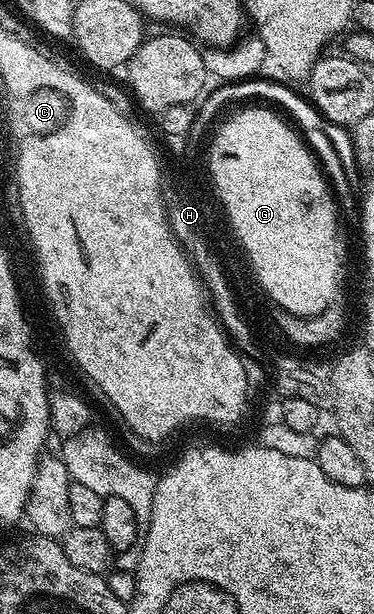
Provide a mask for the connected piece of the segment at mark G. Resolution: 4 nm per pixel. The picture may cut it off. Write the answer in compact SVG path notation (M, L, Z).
M242 107L238 110L239 113L234 113L230 118L227 119L226 122L223 123L222 126L219 127L218 130L213 130L212 136L214 138L208 141L209 147L213 150L213 171L214 178L217 178L218 189L221 190L222 197L225 198L226 205L229 205L230 215L233 217L234 225L237 226L238 234L241 234L242 241L245 241L245 245L248 249L250 249L250 256L253 257L254 265L257 265L258 273L261 274L262 282L264 285L262 286L263 292L267 294L271 301L273 301L280 308L285 309L290 313L295 313L296 316L315 316L318 312L324 311L331 304L336 301L336 298L339 296L338 293L338 209L339 206L336 204L336 198L332 192L332 186L329 181L326 180L326 174L322 172L321 165L318 164L313 153L310 152L305 140L296 132L295 126L293 124L285 125L284 122L281 121L280 118L277 117L276 114L273 113L275 110L273 108L270 109L244 109L248 107Z

